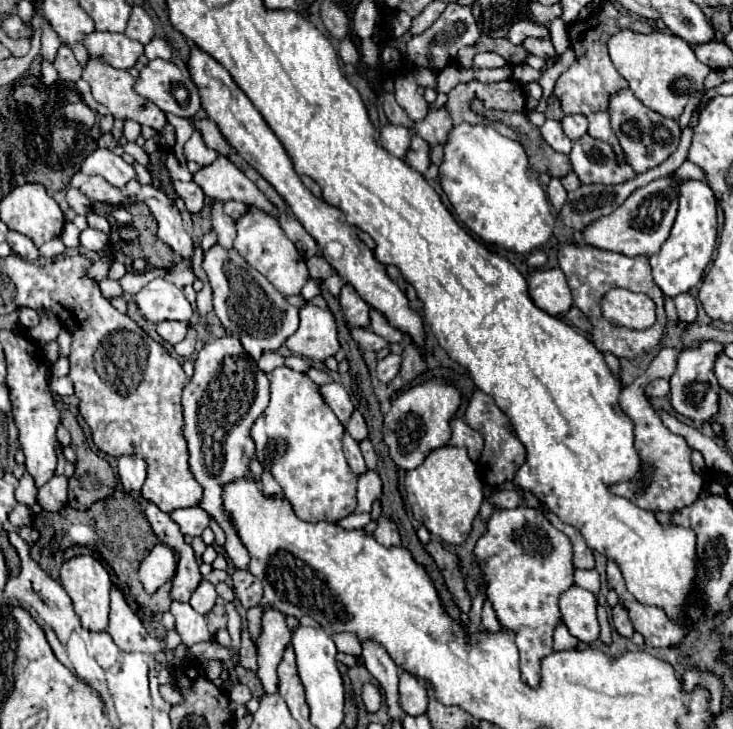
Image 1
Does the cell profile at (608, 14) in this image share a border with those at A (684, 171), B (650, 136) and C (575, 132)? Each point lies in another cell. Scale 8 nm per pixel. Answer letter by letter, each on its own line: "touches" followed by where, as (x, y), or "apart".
A: apart
B: touches (610, 122)
C: touches (584, 116)

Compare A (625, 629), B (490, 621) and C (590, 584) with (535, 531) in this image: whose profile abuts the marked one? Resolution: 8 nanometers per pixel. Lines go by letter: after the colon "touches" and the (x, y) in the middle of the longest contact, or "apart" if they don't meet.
A: apart
B: touches (494, 614)
C: touches (573, 576)

